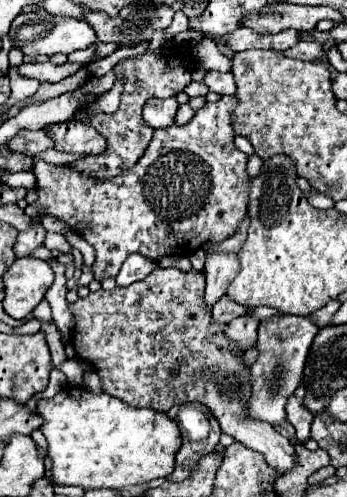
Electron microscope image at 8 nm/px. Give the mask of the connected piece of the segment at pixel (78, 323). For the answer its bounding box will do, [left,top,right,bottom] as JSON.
[69,268,297,472]

